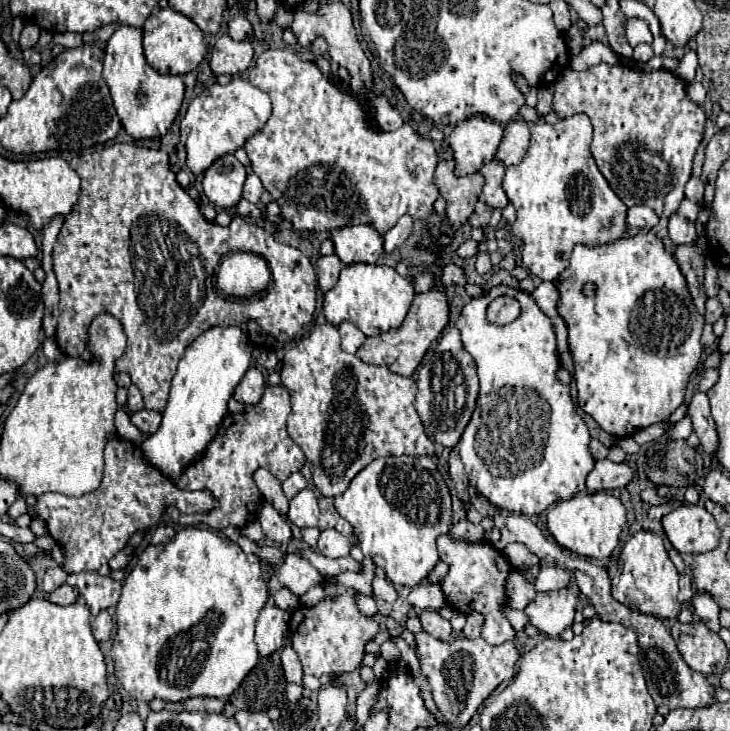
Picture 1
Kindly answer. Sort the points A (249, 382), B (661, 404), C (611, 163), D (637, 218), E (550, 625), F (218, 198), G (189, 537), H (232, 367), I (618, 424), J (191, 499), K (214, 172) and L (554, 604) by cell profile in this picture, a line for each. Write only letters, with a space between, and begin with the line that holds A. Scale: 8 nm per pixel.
A
B I
C
D
E L
F K
G
H
J

